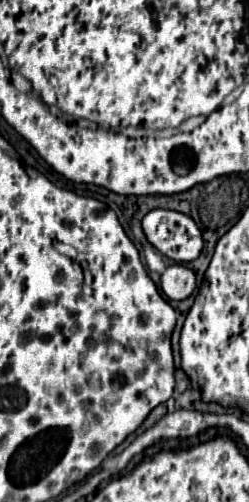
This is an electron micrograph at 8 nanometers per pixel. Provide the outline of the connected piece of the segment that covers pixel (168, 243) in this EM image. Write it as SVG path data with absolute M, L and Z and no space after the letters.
M151 210L143 218L147 240L175 262L191 262L203 250L203 236L191 216L175 210Z

